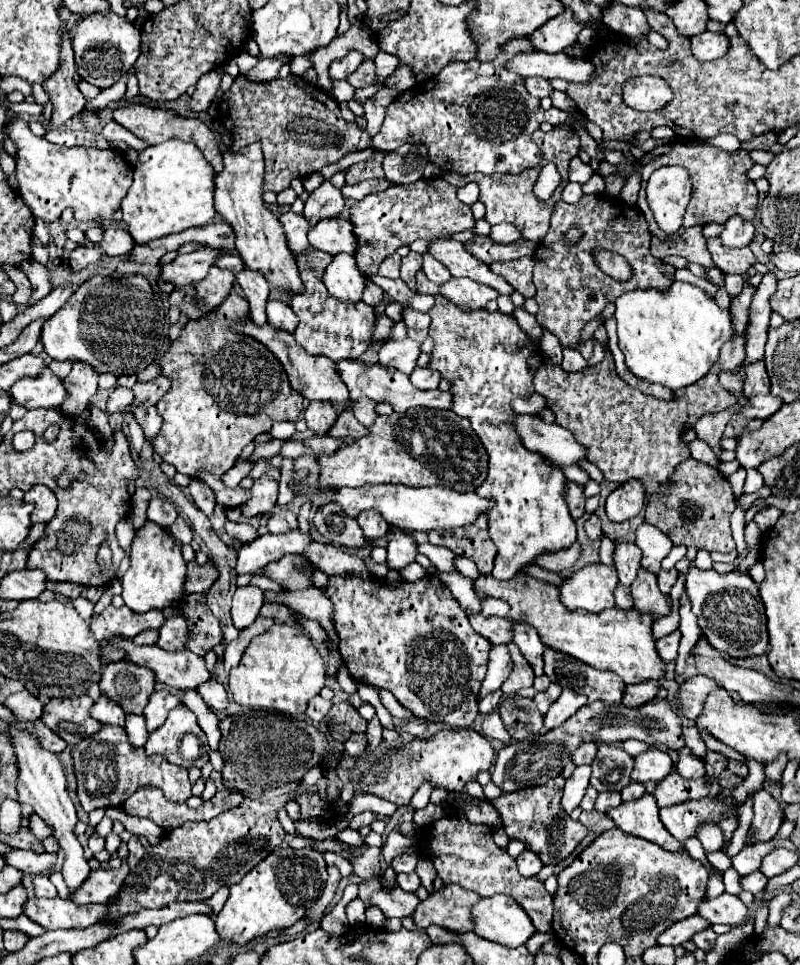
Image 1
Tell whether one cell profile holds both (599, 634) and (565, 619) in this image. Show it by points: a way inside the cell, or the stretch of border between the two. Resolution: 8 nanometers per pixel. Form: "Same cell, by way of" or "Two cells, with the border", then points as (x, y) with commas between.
Same cell, by way of (584, 623)

